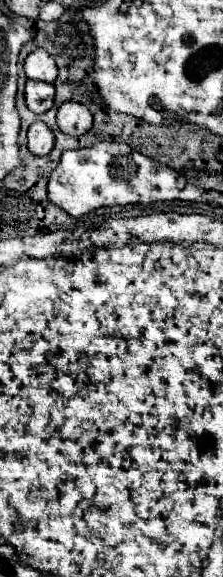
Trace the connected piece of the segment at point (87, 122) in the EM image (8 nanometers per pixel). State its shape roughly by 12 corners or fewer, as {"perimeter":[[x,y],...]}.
{"perimeter":[[79,102],[57,110],[57,126],[69,136],[85,134],[91,112]]}

